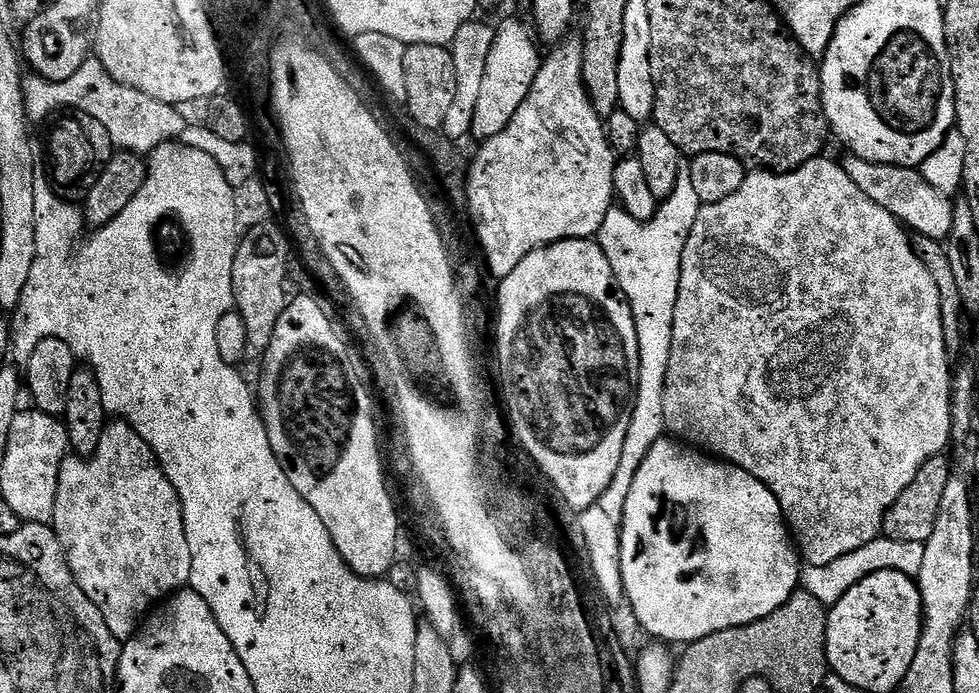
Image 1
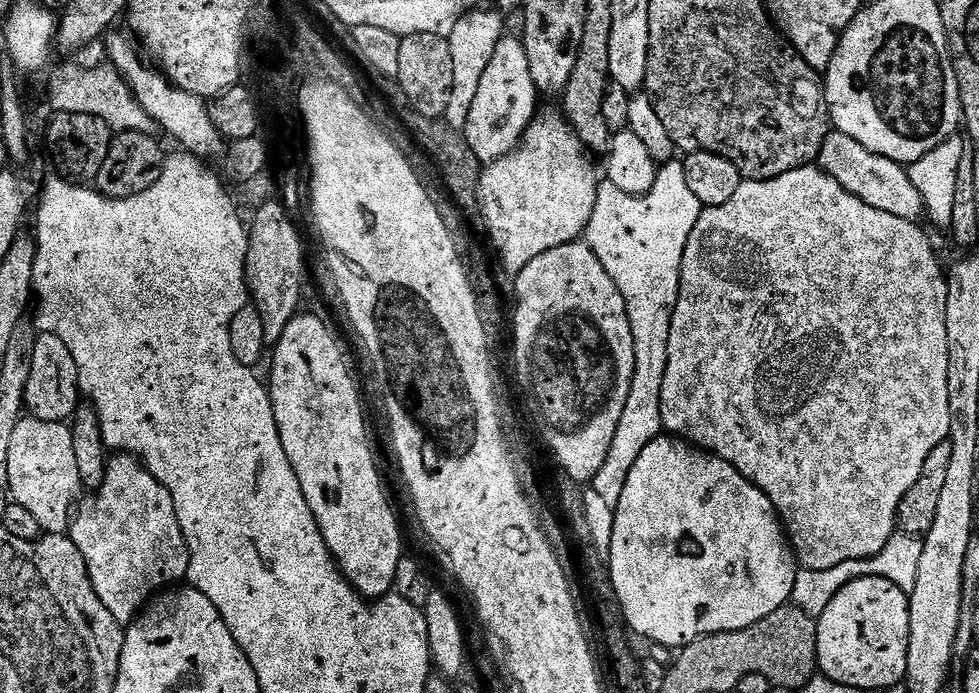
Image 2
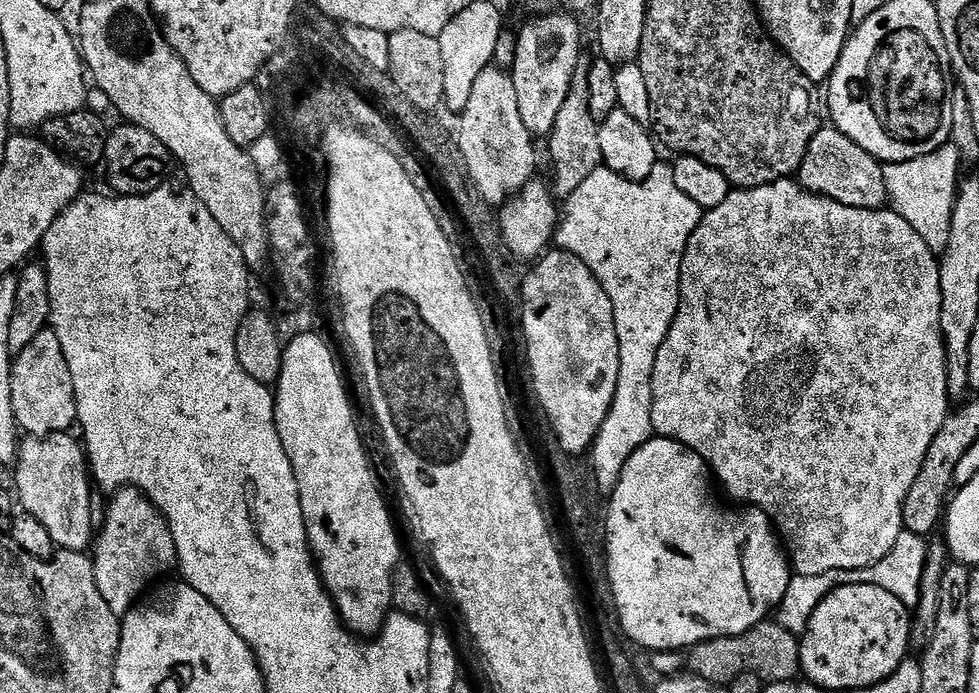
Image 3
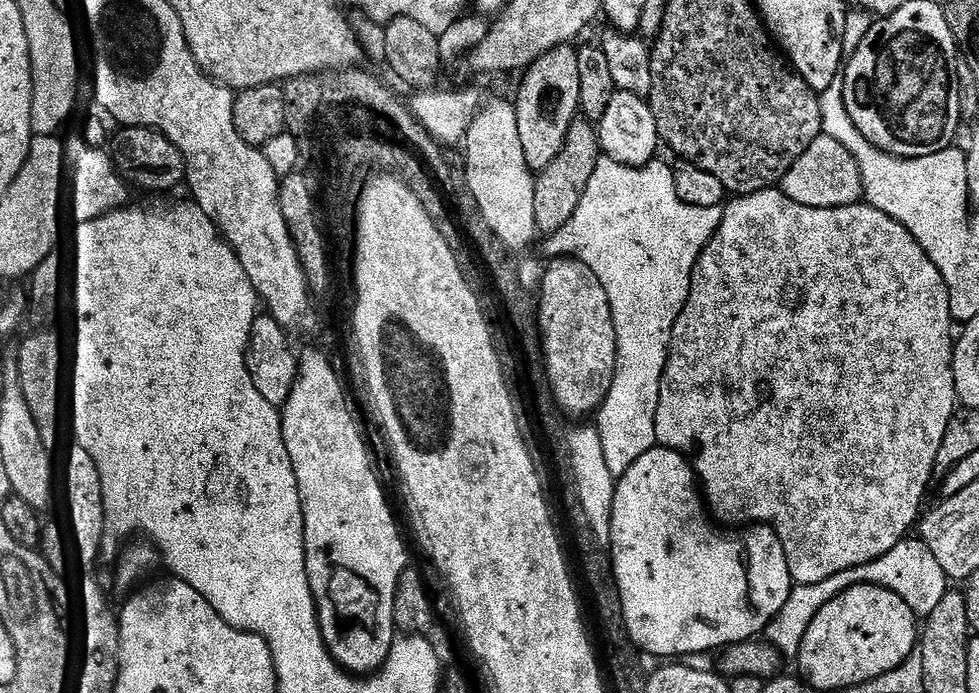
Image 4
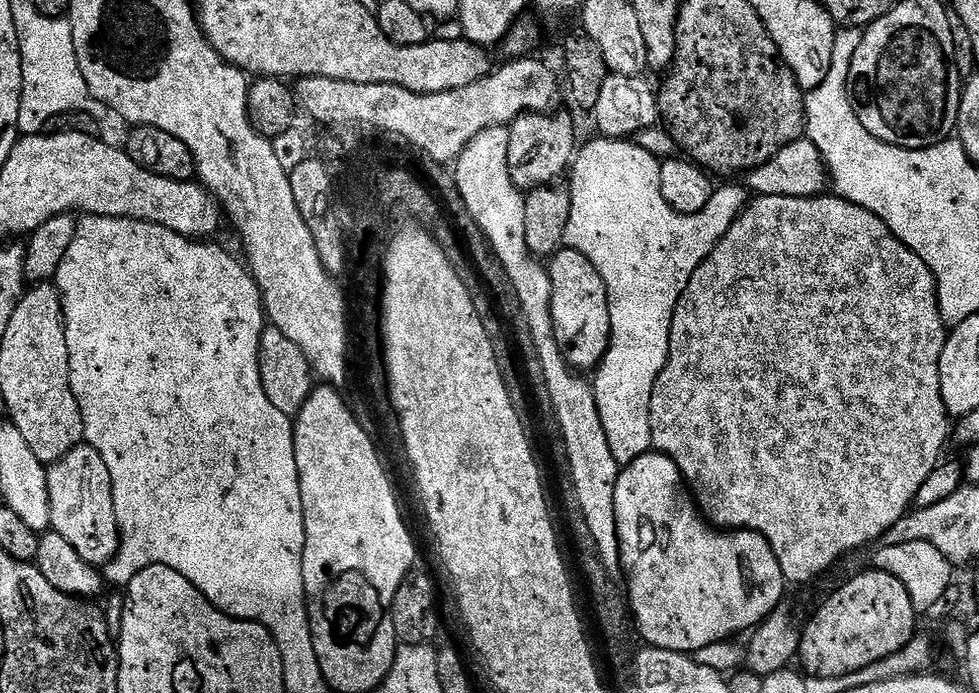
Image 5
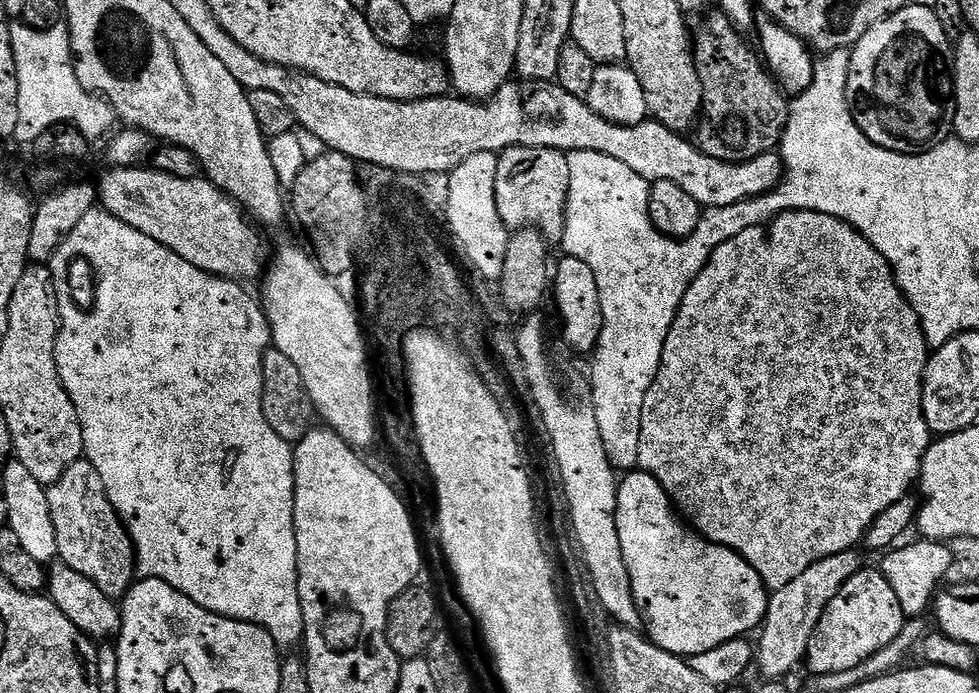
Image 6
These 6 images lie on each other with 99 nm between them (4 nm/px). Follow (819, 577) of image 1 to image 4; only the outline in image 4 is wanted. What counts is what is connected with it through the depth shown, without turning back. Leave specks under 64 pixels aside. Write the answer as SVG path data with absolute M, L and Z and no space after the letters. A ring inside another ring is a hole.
M912 539L901 540L899 544L894 546L894 550L882 554L882 558L869 564L839 572L822 582L795 585L786 598L786 606L782 606L782 610L778 610L776 617L768 624L766 629L767 643L771 644L785 661L795 661L800 655L802 638L806 634L810 622L814 622L814 614L818 614L818 610L822 610L822 606L826 606L826 602L833 600L839 592L853 588L856 584L877 584L880 588L898 594L898 598L902 598L905 609L911 615L913 612L917 618L928 616L930 610L934 610L934 606L938 606L938 602L950 590L950 579L938 566L934 554L922 540Z

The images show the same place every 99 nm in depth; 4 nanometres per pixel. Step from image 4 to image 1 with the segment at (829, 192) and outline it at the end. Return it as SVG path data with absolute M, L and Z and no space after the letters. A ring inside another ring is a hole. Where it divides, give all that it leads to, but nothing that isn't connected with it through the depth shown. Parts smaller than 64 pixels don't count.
M855 154L849 157L849 160L843 161L843 166L852 180L870 199L890 210L896 215L896 219L911 229L913 233L921 232L924 236L944 238L951 232L953 201L948 201L951 199L945 193L932 186L924 177L923 171L912 166L874 164Z

